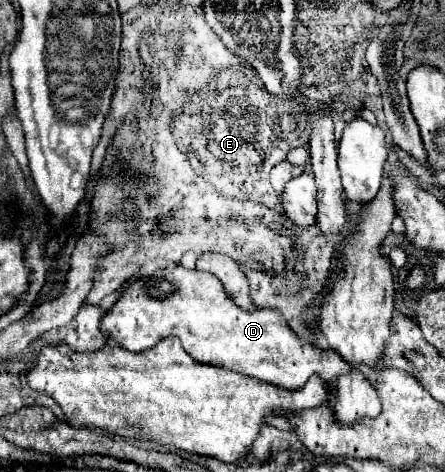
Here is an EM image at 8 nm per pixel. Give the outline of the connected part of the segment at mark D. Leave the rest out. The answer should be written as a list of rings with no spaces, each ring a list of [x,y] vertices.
[[[182,265],[158,271],[150,277],[138,277],[132,283],[128,283],[126,289],[120,293],[118,301],[102,315],[100,333],[128,351],[146,351],[164,337],[178,337],[186,353],[200,363],[210,363],[230,371],[238,371],[284,389],[300,389],[314,373],[324,377],[328,387],[332,387],[336,375],[348,373],[348,363],[340,361],[338,353],[332,353],[330,349],[320,351],[314,345],[304,345],[296,335],[292,335],[292,329],[288,329],[284,317],[278,311],[270,311],[270,309],[242,311],[224,293],[222,283],[214,275],[204,273],[200,269],[186,269]]]

